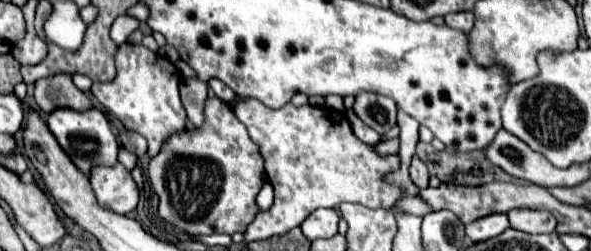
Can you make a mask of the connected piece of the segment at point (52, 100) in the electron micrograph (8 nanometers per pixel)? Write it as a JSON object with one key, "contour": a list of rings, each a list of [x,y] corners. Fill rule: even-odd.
{"contour":[[[65,73],[47,77],[47,79],[39,79],[35,83],[35,101],[37,101],[39,109],[47,115],[61,107],[69,107],[75,111],[93,107],[91,99],[83,91],[79,91],[73,85],[71,75],[65,75]]]}

